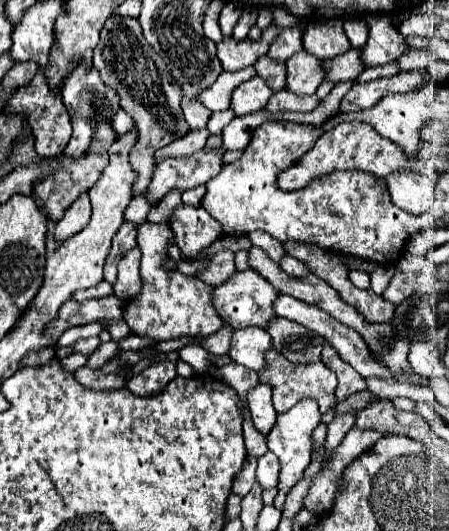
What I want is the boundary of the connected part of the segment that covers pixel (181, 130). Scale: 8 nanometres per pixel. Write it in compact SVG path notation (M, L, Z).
M111 16L105 22L101 40L95 48L93 66L99 70L101 80L117 92L119 106L135 120L135 126L139 130L137 144L129 152L129 164L137 172L137 178L133 182L133 196L139 196L149 186L155 152L191 130L181 114L181 90L177 88L177 84L173 84L175 80L169 76L165 62L153 52L153 48L149 48L149 42L141 34L139 22L133 18Z

